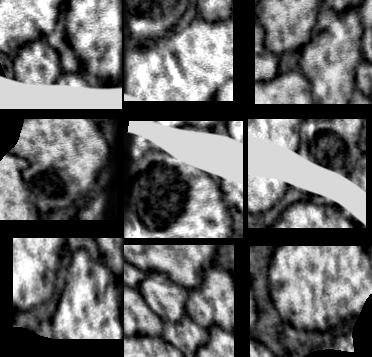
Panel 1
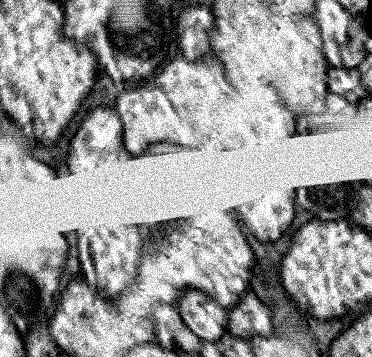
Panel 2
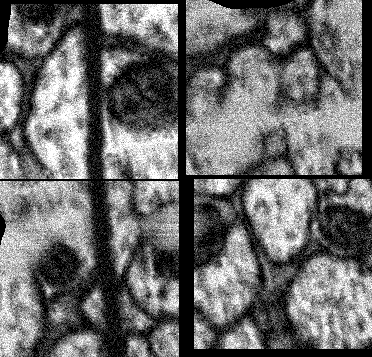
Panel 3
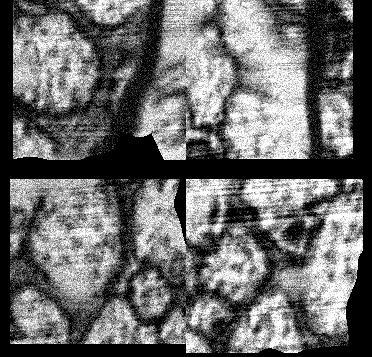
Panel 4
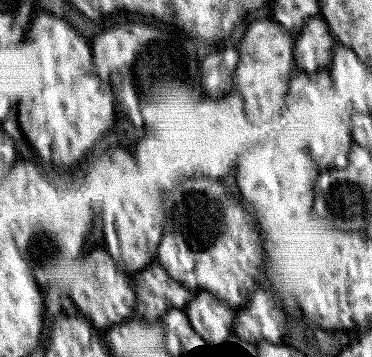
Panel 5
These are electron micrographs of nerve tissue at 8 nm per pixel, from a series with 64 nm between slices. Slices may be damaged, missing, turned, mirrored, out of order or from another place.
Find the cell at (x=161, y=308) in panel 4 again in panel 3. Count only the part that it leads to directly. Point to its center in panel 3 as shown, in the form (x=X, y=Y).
(x=3, y=166)

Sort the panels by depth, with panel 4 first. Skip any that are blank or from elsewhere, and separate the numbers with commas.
4, 1, 5, 2, 3

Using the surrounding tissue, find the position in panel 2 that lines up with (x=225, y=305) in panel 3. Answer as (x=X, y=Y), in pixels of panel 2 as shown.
(x=227, y=287)

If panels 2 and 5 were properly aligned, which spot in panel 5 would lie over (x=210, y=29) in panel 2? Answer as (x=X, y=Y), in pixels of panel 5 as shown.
(x=235, y=67)

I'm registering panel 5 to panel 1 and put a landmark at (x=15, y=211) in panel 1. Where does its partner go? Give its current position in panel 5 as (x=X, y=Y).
(x=16, y=284)

